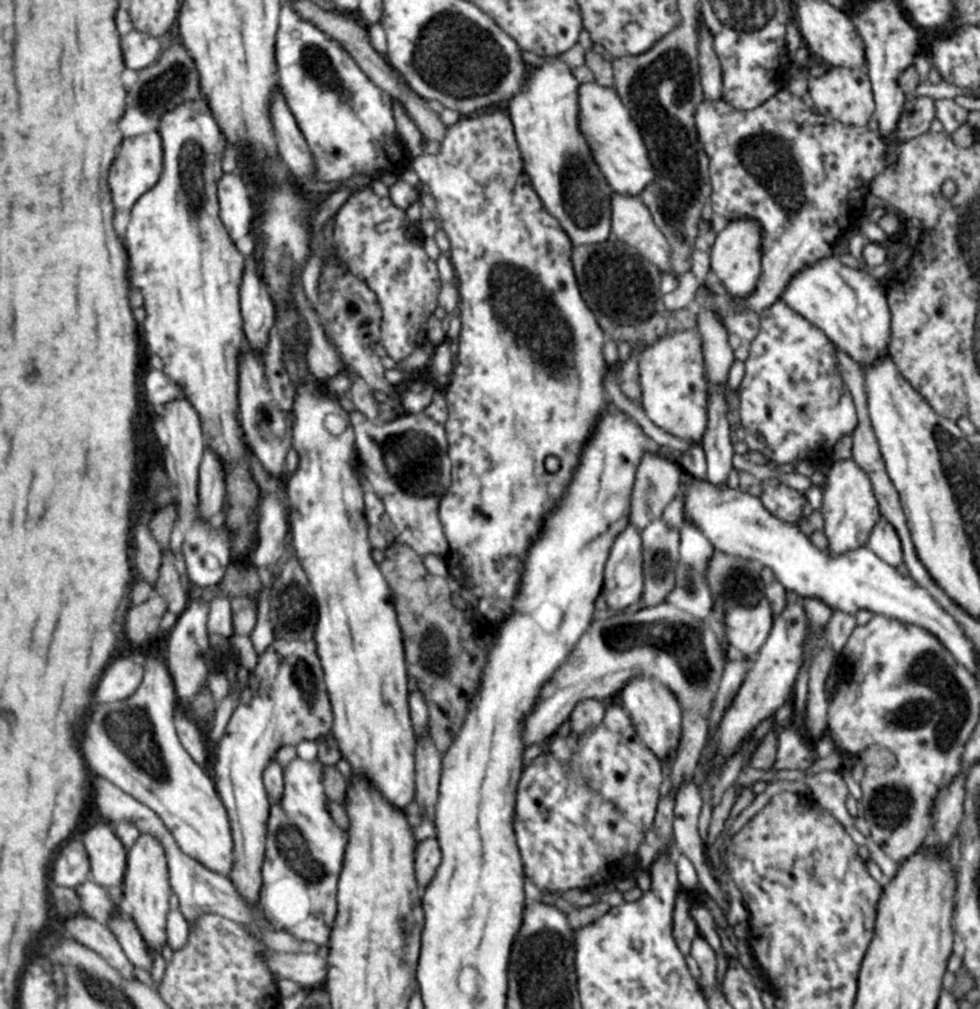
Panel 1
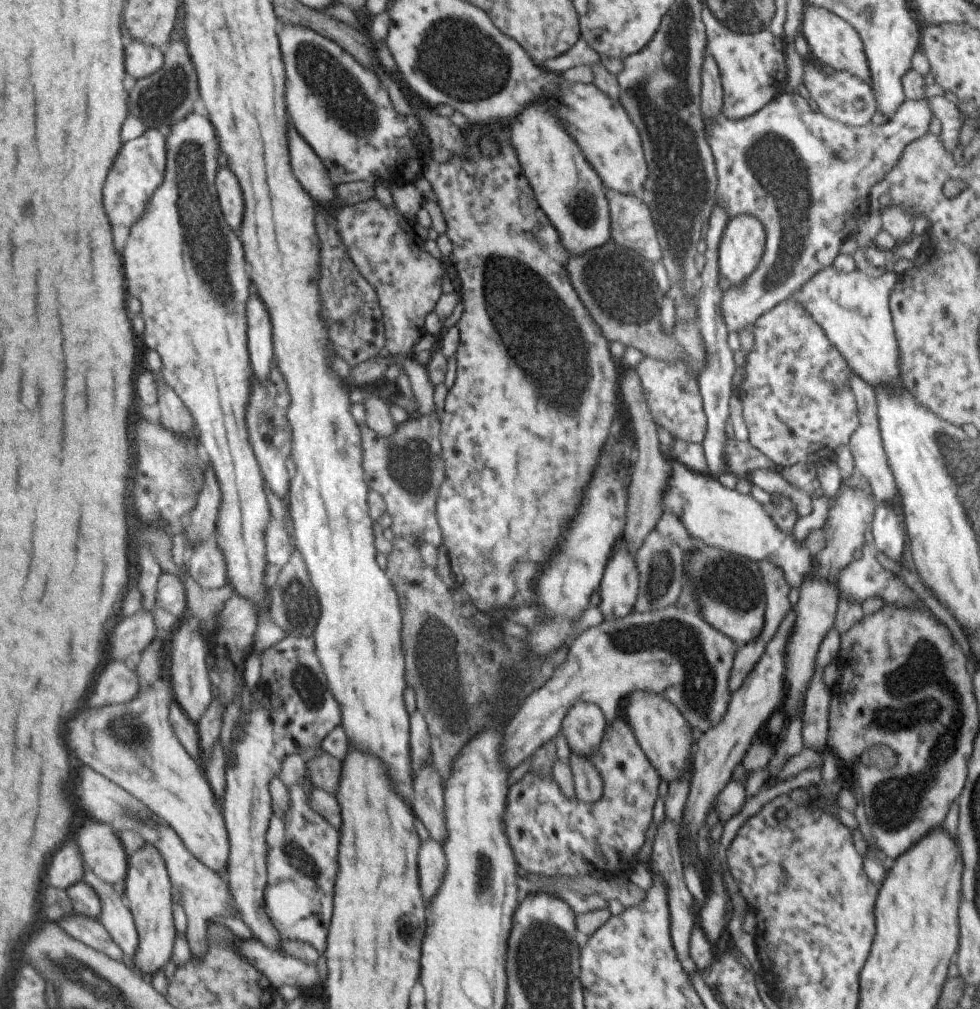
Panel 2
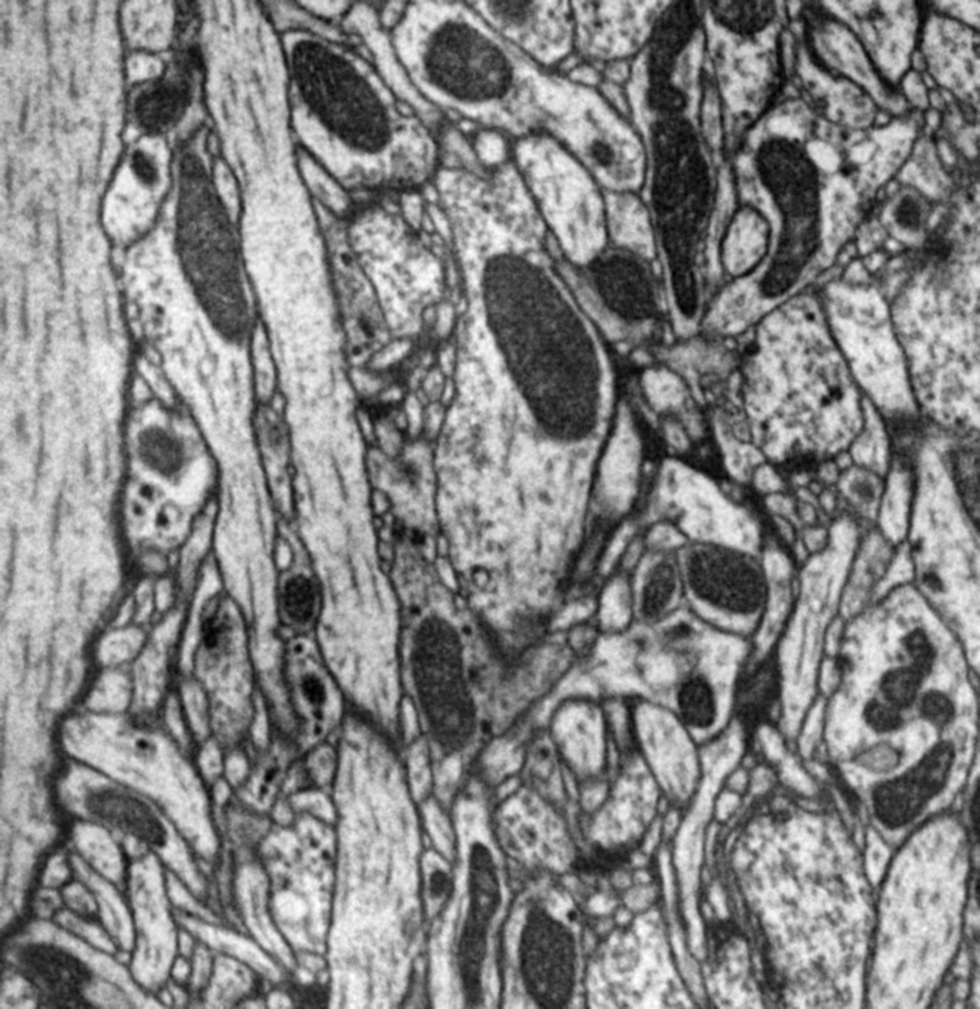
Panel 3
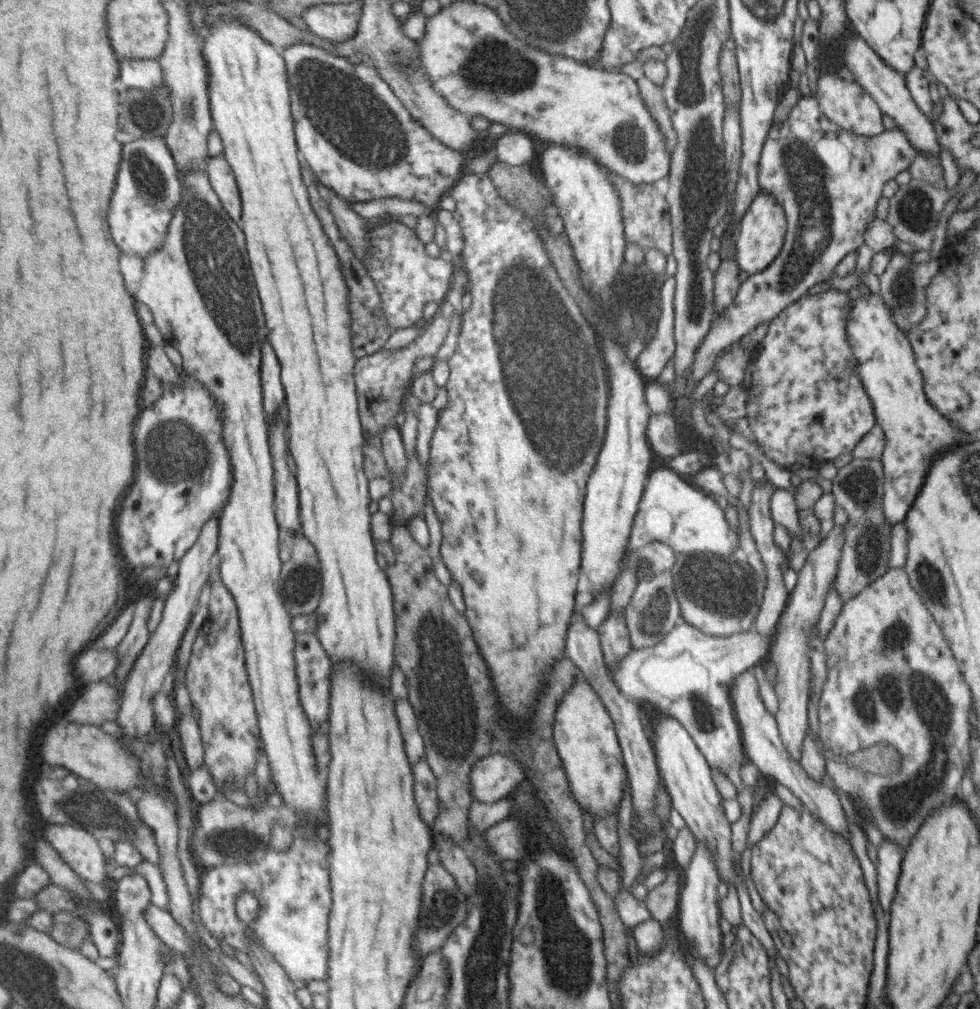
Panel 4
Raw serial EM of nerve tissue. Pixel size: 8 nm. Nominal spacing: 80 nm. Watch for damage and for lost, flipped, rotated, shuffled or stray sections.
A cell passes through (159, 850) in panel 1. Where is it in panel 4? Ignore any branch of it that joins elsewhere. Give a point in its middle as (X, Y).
(140, 968)

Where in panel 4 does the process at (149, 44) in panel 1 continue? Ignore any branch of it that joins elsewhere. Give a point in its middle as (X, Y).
(142, 75)

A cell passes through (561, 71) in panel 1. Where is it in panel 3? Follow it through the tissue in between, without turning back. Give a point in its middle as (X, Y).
(569, 200)

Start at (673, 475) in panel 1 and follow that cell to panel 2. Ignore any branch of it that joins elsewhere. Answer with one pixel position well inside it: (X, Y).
(649, 476)

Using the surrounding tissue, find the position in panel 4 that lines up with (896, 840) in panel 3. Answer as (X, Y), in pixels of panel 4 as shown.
(901, 850)

